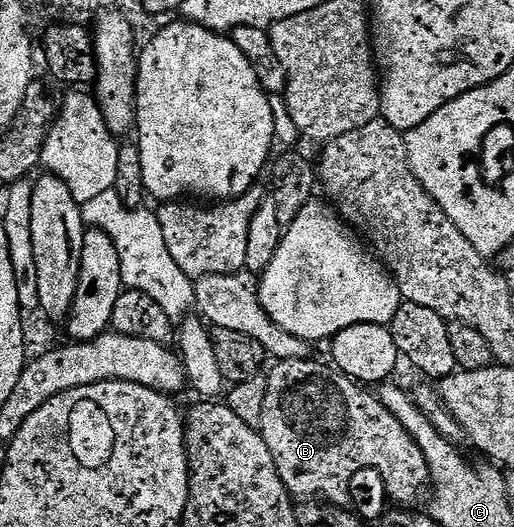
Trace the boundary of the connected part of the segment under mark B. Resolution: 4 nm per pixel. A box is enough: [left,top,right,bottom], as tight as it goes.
[257,358,431,507]

